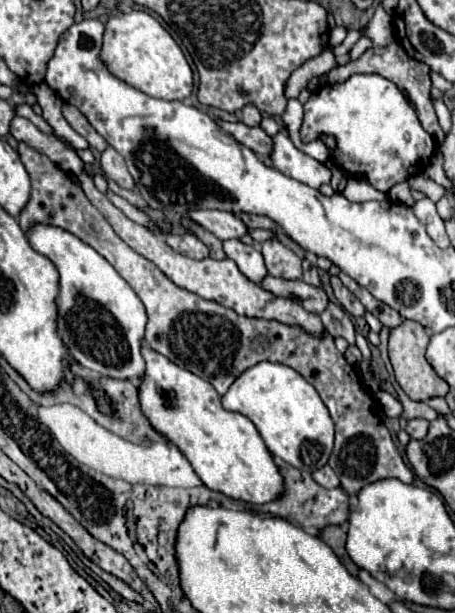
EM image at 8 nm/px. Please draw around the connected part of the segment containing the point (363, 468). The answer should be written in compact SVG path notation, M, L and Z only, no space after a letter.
M18 143L18 153L32 183L30 199L18 217L20 227L26 231L32 223L56 225L78 235L78 239L94 247L142 299L148 315L146 343L154 351L206 379L220 395L224 395L232 381L248 367L264 359L284 363L314 385L320 399L330 409L336 427L336 441L328 465L338 475L346 493L356 495L364 485L386 477L396 477L404 483L414 481L414 475L402 461L390 431L376 413L374 397L360 383L358 369L350 365L336 349L334 337L328 331L324 331L322 337L314 337L302 327L290 327L286 323L256 317L240 317L236 311L228 307L224 309L216 301L206 301L196 293L174 285L154 263L138 255L114 233L110 223L88 201L78 183L68 179L68 175L56 163L26 143Z

